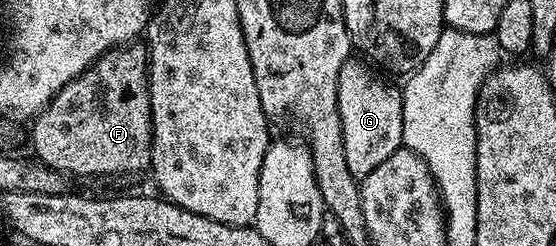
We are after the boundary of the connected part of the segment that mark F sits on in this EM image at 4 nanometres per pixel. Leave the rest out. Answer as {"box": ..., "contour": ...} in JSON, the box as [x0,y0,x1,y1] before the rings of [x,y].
{"box":[31,42,151,176],"contour":[[[132,42],[126,46],[120,46],[112,51],[106,52],[102,58],[95,61],[91,67],[86,68],[73,82],[69,82],[58,94],[48,102],[46,108],[34,117],[31,128],[31,144],[35,147],[34,155],[39,163],[52,168],[54,172],[62,172],[71,176],[115,176],[118,172],[139,172],[146,169],[151,162],[151,95],[147,85],[147,66],[149,63],[149,52],[142,43]]]}

